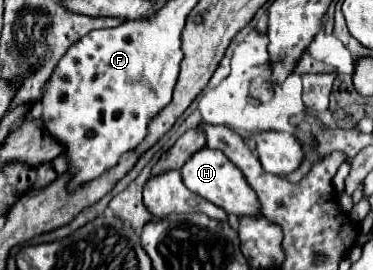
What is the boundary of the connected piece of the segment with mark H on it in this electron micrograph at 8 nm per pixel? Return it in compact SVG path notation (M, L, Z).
M202 148L200 152L196 152L180 170L182 180L186 184L188 190L192 190L194 194L210 200L212 204L220 206L226 214L232 216L254 216L260 218L260 202L256 192L250 188L250 184L246 182L244 174L228 160L228 156L220 150L210 150L210 148Z

